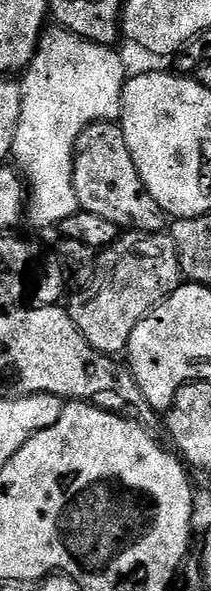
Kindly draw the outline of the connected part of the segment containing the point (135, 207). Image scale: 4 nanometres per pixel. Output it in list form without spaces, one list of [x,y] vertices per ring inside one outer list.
[[[105,120],[83,130],[74,147],[72,186],[81,211],[96,214],[96,218],[112,222],[119,230],[162,232],[167,227],[166,213],[156,198],[148,194],[148,186],[144,186],[140,178],[140,170],[136,170],[121,123]]]

